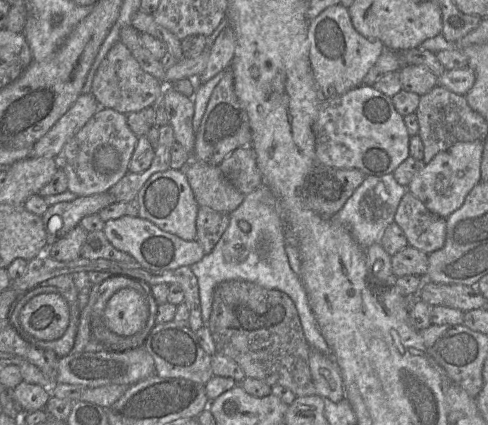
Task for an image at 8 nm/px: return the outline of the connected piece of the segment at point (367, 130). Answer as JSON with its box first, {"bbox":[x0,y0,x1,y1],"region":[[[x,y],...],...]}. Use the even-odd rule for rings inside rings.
{"bbox":[314,86,409,176],"region":[[[360,86],[332,99],[324,99],[314,124],[316,161],[339,169],[358,169],[366,176],[383,176],[409,157],[409,138],[392,100],[373,86]]]}

